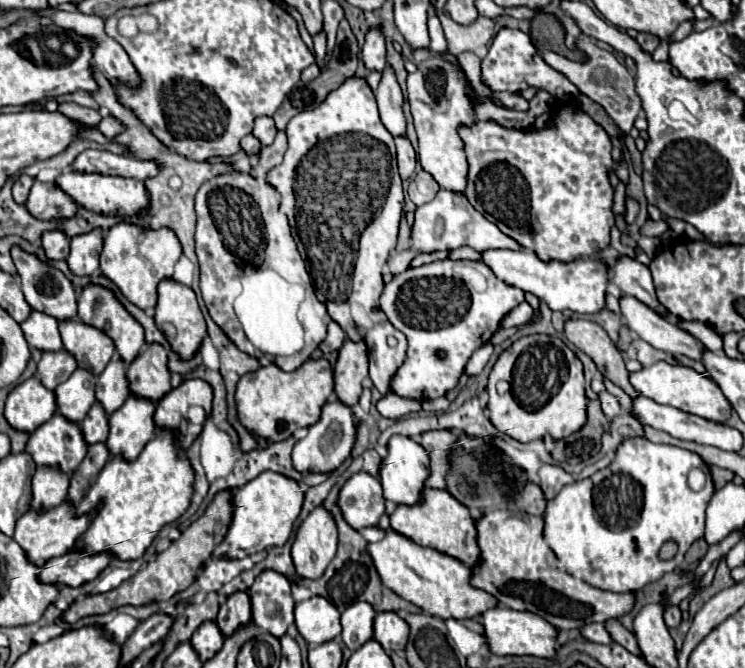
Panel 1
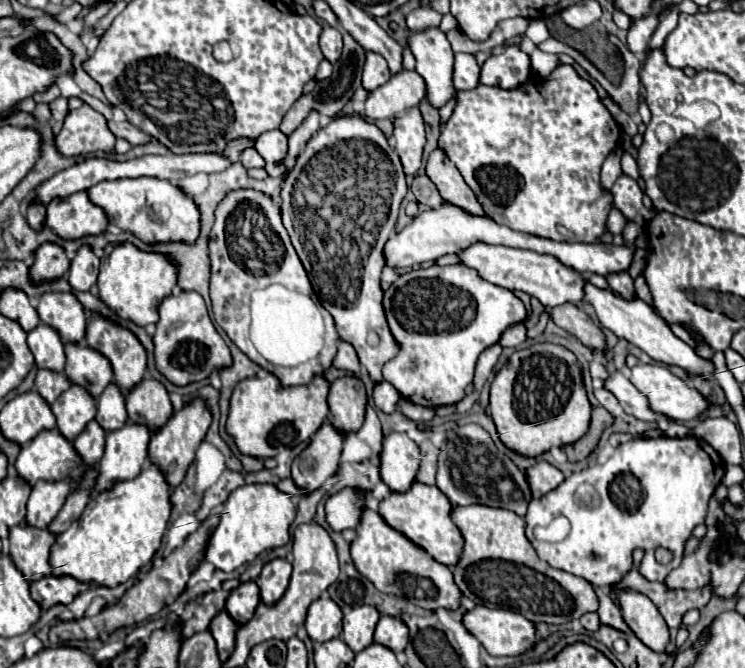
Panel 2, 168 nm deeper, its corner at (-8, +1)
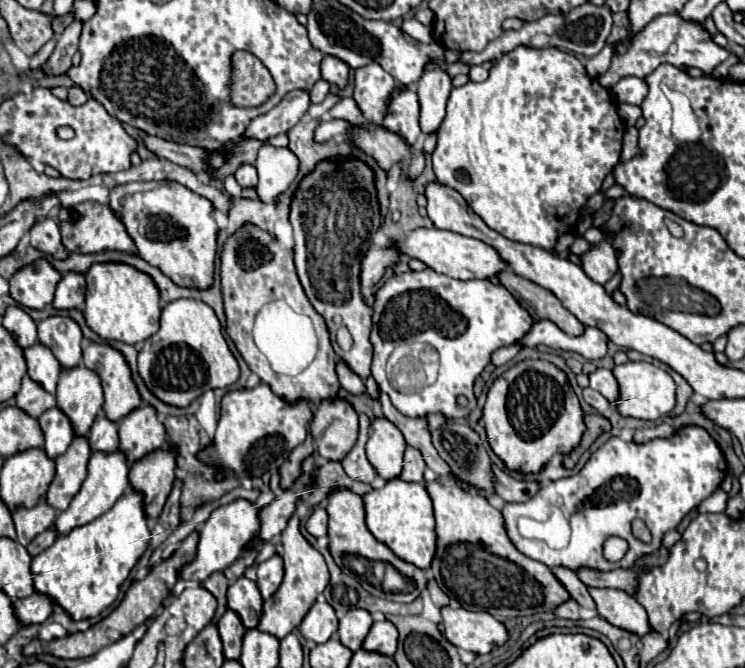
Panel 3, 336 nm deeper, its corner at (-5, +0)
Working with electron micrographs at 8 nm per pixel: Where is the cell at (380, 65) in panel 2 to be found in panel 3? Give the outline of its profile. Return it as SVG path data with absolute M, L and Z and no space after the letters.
M375 61L355 69L355 91L353 97L363 111L363 117L371 123L379 121L387 111L389 95L395 89L395 79L387 75Z

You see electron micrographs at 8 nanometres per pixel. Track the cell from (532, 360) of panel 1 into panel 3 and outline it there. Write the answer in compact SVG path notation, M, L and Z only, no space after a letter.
M525 359L499 375L483 407L489 445L503 463L521 473L537 473L555 453L569 453L585 431L583 409L567 375L545 359Z

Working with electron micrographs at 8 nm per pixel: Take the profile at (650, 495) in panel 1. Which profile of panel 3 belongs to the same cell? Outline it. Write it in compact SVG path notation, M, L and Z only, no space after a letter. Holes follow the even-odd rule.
M689 425L689 427L681 427L675 431L673 437L669 439L653 439L649 443L627 443L619 437L611 437L603 447L599 447L591 459L583 465L583 469L579 473L575 473L573 477L565 477L565 479L559 479L559 481L551 481L547 485L543 485L539 489L539 493L535 497L531 497L529 501L525 503L505 503L503 505L503 517L505 517L505 525L507 525L507 533L511 537L511 541L515 543L515 547L535 559L535 561L541 561L545 563L547 567L567 567L571 571L577 571L581 567L585 569L593 569L593 571L613 571L613 569L619 569L619 567L637 567L637 561L643 557L643 555L649 555L649 553L655 553L659 547L661 547L661 541L663 541L663 535L669 531L669 529L675 529L683 517L695 509L703 499L707 499L723 481L727 473L727 463L725 463L725 457L723 457L723 451L719 449L719 445L713 441L713 437L703 429L703 427L697 427L697 425ZM553 507L559 507L563 511L563 515L569 519L571 523L571 541L567 547L563 549L551 549L549 545L545 545L543 541L531 541L531 539L523 539L521 543L521 535L517 531L517 521L519 517L551 517L551 511ZM635 517L641 517L645 521L645 525L649 527L651 535L653 535L653 541L649 545L641 543L639 539L633 537L631 533L631 521ZM609 537L621 537L629 543L629 551L627 555L617 561L617 563L609 563L605 557L603 557L603 545Z

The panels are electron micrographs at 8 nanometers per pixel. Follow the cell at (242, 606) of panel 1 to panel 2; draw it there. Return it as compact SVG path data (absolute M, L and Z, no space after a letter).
M242 582L238 588L234 588L226 600L226 610L234 618L236 624L246 624L260 602L260 590L256 582Z

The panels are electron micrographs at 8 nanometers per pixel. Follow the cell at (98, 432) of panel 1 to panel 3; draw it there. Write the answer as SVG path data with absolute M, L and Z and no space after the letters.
M77 435L69 445L67 453L55 459L55 481L49 485L47 503L57 511L65 511L71 499L79 493L85 477L87 463L91 457L89 439L85 435Z

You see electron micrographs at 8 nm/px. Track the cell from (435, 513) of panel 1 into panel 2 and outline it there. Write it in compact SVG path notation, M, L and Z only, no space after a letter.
M414 482L408 492L390 492L390 496L384 498L378 506L380 516L390 528L398 530L408 540L412 540L416 546L426 550L426 554L434 558L436 562L454 566L460 558L464 538L458 526L452 522L450 510L452 510L452 504L446 500L446 496L442 496L438 486L428 486L420 482Z

